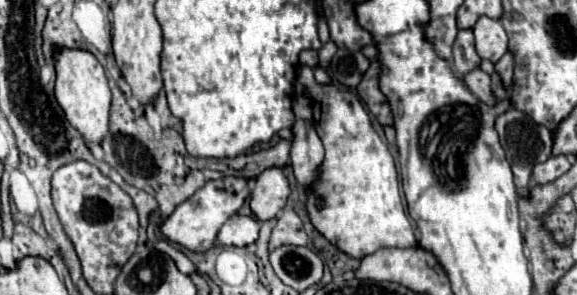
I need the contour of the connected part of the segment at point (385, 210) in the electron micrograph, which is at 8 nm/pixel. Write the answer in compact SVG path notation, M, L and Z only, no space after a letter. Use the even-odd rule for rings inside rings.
M300 66L298 80L310 92L316 132L326 150L322 172L304 198L314 228L352 258L374 254L378 248L416 246L394 158L374 132L358 96L334 84L318 84L310 66Z

